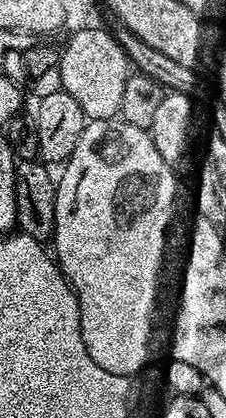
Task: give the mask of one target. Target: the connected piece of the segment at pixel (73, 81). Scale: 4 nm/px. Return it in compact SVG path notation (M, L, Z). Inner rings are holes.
M109 29L101 30L75 30L69 35L70 39L60 50L56 78L59 78L61 89L68 92L68 96L76 99L76 104L84 108L87 119L104 120L105 118L116 118L120 115L120 100L124 97L124 86L128 84L132 73L132 67L126 58L124 48L116 44L113 33Z

